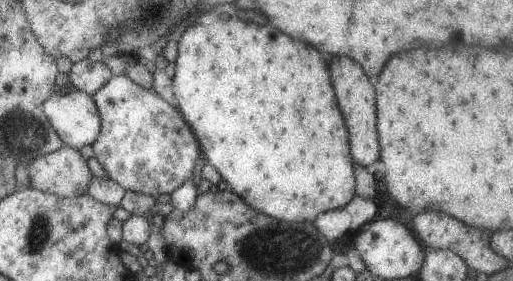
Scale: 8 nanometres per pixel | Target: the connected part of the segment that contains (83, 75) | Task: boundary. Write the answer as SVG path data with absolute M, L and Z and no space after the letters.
M88 58L74 63L71 72L68 74L71 87L92 96L114 76L105 63L91 61Z

